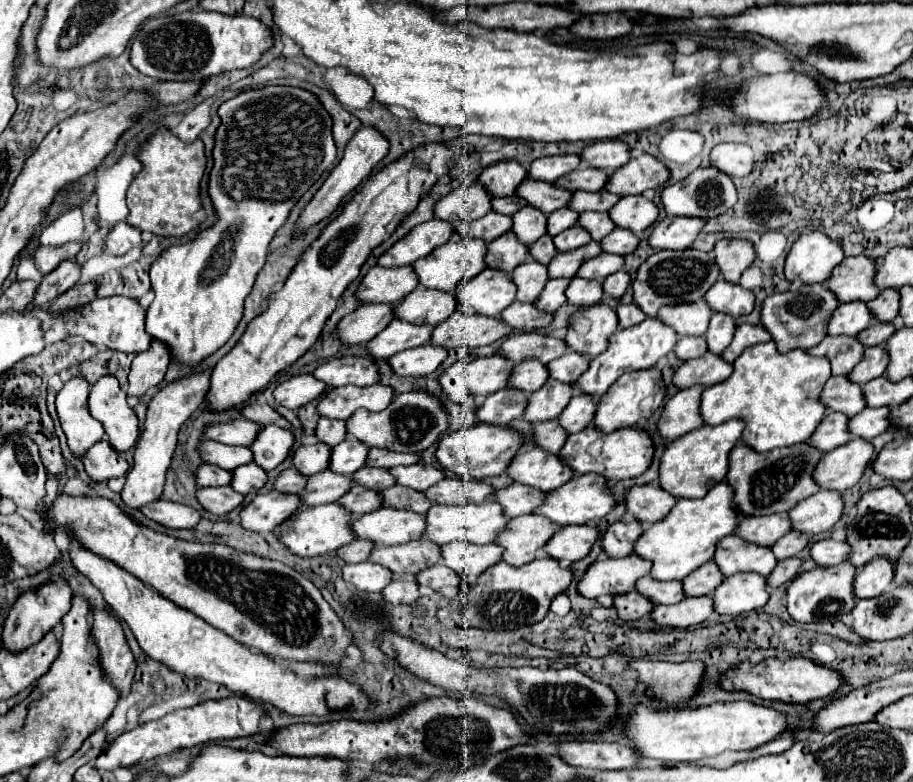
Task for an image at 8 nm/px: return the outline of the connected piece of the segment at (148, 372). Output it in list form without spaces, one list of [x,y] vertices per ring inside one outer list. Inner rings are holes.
[[[154,339],[150,349],[144,353],[138,353],[132,361],[132,369],[128,375],[128,381],[130,381],[128,395],[142,397],[148,391],[148,387],[160,385],[170,361],[172,361],[172,355],[168,355],[168,349],[162,347],[158,339]]]

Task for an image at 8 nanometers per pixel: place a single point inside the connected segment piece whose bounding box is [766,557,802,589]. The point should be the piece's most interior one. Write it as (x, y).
(785, 570)

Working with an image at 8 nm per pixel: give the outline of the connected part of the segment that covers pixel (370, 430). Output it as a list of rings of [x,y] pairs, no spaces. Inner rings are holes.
[[[410,391],[396,395],[392,403],[378,413],[356,411],[356,415],[346,419],[346,433],[368,447],[380,447],[388,451],[402,453],[422,453],[426,447],[438,441],[438,437],[448,427],[448,415],[444,413],[438,399],[424,391]]]

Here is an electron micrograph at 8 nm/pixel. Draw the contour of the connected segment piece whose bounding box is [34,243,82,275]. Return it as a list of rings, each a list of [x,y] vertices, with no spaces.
[[[68,243],[68,245],[60,245],[60,247],[40,247],[36,251],[36,267],[42,275],[48,275],[50,271],[54,271],[62,261],[72,259],[78,255],[80,251],[80,243]]]

